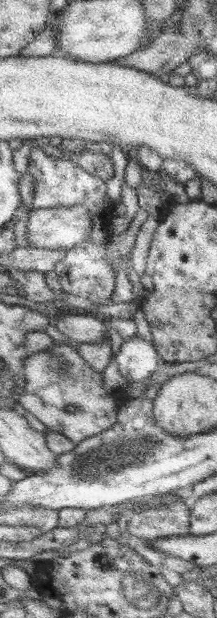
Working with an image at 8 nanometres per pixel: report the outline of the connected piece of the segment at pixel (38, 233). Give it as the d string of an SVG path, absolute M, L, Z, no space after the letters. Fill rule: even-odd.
M81 205L73 207L34 208L29 214L28 238L31 246L44 249L72 249L85 242L92 230L91 210Z

